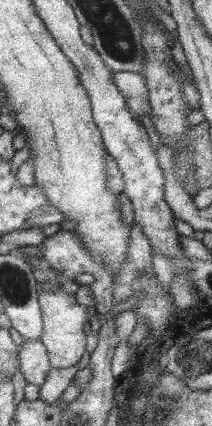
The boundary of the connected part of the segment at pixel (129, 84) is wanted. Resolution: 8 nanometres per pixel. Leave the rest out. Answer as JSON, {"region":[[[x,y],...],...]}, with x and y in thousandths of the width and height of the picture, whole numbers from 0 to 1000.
{"region":[[[538,169],[524,188],[533,188],[533,197],[585,207],[618,268],[637,275],[675,270],[708,275],[684,181],[665,171]]]}

